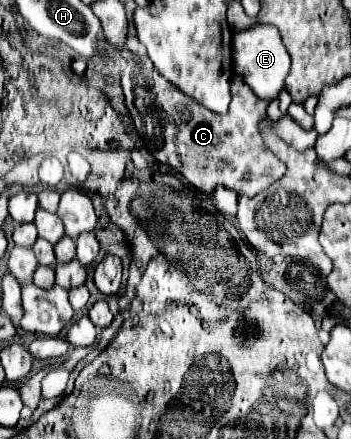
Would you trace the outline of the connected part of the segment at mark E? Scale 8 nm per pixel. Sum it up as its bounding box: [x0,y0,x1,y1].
[232,24,290,100]

